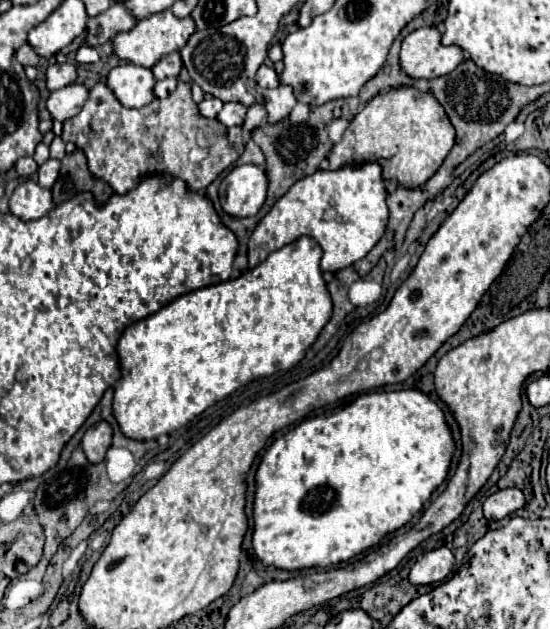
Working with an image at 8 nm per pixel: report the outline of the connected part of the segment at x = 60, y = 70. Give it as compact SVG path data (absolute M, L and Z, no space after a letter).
M52 64L48 66L46 70L46 86L50 92L58 90L58 88L64 88L68 84L74 84L78 78L78 72L76 72L76 64Z

